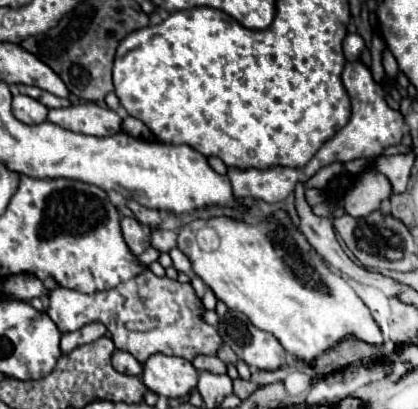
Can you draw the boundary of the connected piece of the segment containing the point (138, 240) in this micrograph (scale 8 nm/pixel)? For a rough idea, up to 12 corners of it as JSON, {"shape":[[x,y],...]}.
{"shape":[[122,218],[124,240],[138,256],[150,246],[136,218]]}

